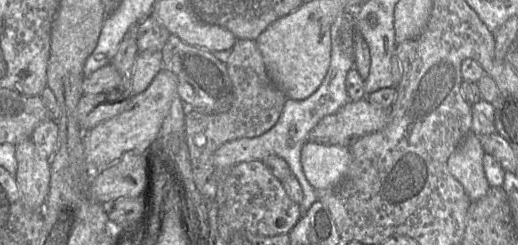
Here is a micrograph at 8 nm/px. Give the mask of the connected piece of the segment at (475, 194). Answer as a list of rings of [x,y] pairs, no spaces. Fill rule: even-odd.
[[[469,133],[450,155],[447,165],[463,185],[471,202],[483,198],[491,187],[483,168],[485,151],[474,133]]]

